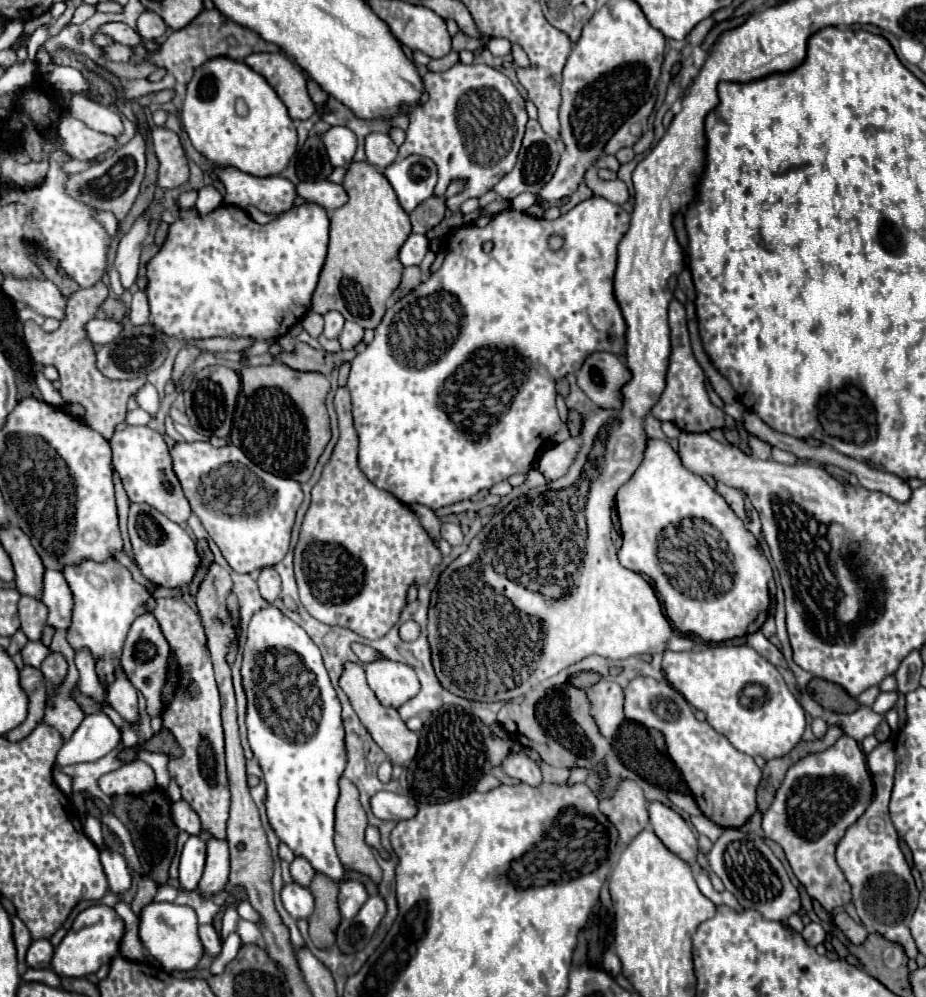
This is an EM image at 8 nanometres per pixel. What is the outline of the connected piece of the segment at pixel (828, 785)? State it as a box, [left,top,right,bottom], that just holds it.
[764,735,874,913]

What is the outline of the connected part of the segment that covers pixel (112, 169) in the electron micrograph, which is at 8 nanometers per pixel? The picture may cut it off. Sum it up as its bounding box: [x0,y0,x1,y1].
[64,129,146,225]

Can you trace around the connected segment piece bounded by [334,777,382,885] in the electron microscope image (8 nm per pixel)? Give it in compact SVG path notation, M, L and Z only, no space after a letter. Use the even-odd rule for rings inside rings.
M342 777L340 779L340 799L338 799L338 805L336 805L336 835L334 835L338 857L340 857L340 861L346 869L368 875L378 885L380 879L382 879L382 869L378 867L378 863L372 855L372 849L364 841L366 825L368 825L368 819L366 819L366 811L360 805L358 791L356 791L356 787L352 787L352 783L348 783L348 779Z

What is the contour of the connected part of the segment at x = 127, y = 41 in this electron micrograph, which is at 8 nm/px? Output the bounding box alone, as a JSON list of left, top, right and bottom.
[100,21,156,49]

